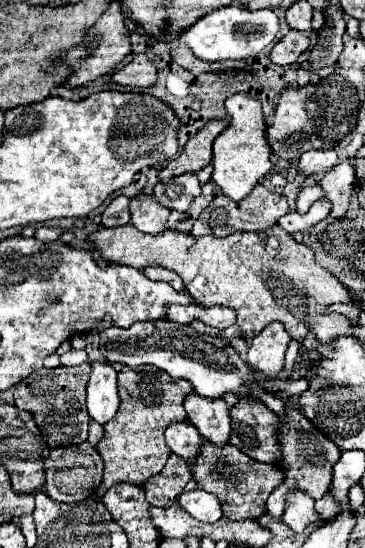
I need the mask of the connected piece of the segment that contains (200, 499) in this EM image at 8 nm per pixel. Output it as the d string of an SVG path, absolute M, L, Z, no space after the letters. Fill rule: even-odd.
M190 490L180 496L180 506L193 518L202 522L216 522L222 518L222 504L216 496L204 490Z

